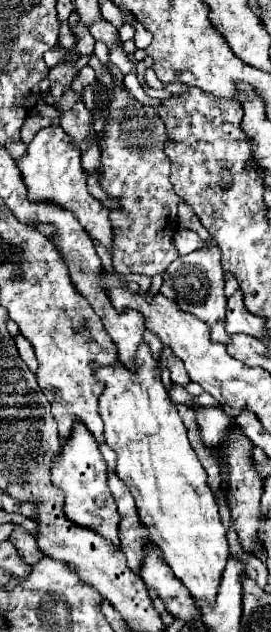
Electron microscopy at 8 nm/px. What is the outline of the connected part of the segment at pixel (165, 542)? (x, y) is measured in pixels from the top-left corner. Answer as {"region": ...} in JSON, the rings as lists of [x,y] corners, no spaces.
{"region":[[[142,343],[142,347],[136,353],[136,371],[130,371],[122,363],[116,363],[110,367],[94,365],[94,369],[96,369],[98,379],[106,383],[106,389],[100,397],[100,415],[104,419],[106,443],[118,455],[116,475],[130,489],[130,493],[136,501],[136,509],[138,509],[142,525],[148,529],[150,537],[164,553],[164,559],[170,565],[170,569],[174,571],[174,575],[188,587],[188,591],[192,593],[192,597],[196,601],[214,603],[214,595],[218,591],[218,583],[222,579],[222,571],[224,571],[226,559],[230,555],[228,541],[226,541],[226,529],[220,521],[218,503],[208,485],[206,471],[188,441],[186,427],[178,415],[176,405],[170,403],[168,391],[164,389],[164,385],[160,381],[160,369],[158,369],[156,361],[152,359],[148,345]]]}

